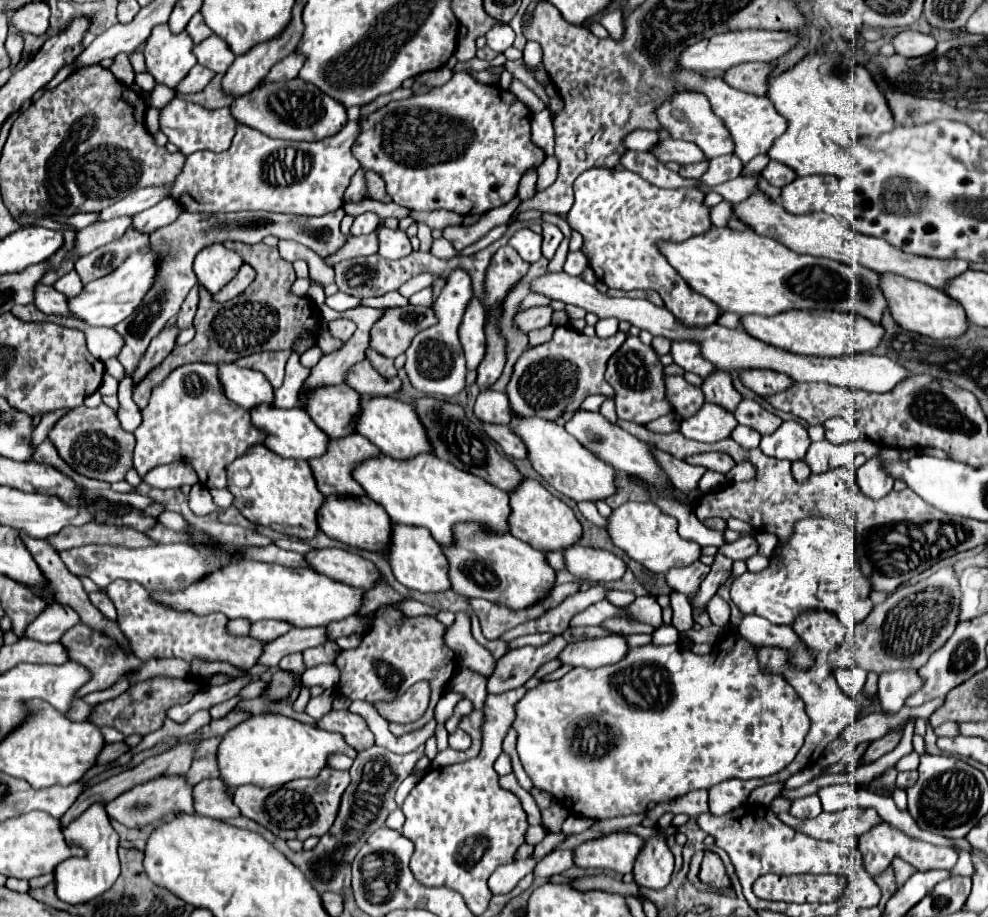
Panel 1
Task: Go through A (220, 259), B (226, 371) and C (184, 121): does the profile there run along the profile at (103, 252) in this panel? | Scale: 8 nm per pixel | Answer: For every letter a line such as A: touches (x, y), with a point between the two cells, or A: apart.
A: apart
B: apart
C: apart

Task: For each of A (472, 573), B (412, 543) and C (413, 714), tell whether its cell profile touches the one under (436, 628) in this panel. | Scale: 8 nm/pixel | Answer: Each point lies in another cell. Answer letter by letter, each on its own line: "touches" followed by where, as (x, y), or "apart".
A: apart
B: apart
C: touches (403, 692)

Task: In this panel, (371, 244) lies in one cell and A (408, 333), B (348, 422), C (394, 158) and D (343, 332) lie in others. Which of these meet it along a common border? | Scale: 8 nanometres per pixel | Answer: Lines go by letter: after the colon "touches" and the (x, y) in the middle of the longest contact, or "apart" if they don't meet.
A: apart
B: apart
C: apart
D: apart

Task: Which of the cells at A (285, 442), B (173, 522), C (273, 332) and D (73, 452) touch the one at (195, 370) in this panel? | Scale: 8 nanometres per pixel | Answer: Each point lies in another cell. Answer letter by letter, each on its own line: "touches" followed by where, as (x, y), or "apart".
A: touches (256, 427)
B: apart
C: touches (171, 371)
D: touches (133, 450)

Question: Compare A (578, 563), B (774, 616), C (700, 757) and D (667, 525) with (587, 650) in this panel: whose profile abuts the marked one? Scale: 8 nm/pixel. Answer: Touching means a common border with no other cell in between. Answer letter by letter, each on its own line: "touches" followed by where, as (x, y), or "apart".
A: apart
B: apart
C: touches (604, 665)
D: apart

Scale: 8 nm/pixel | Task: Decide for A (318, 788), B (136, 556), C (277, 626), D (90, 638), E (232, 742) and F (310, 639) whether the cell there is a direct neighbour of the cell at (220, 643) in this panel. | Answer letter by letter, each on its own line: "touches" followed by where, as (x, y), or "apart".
A: apart
B: touches (128, 580)
C: touches (258, 638)
D: touches (138, 657)
E: apart
F: touches (263, 652)

